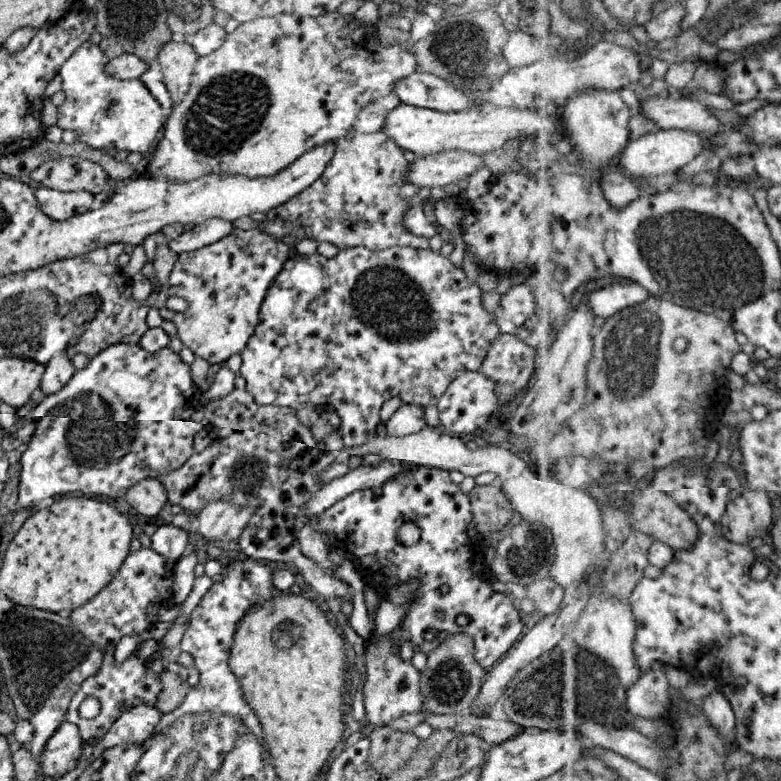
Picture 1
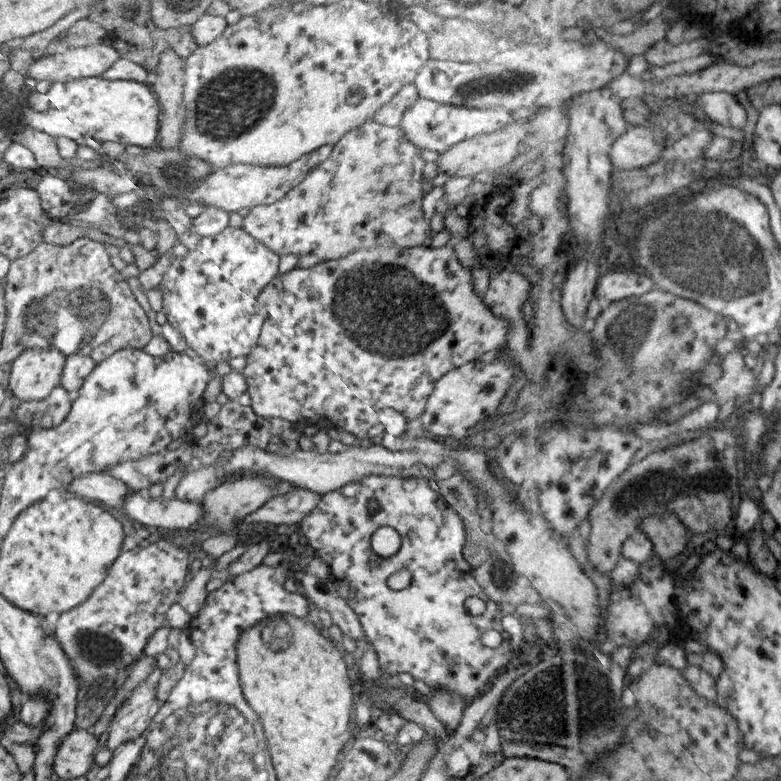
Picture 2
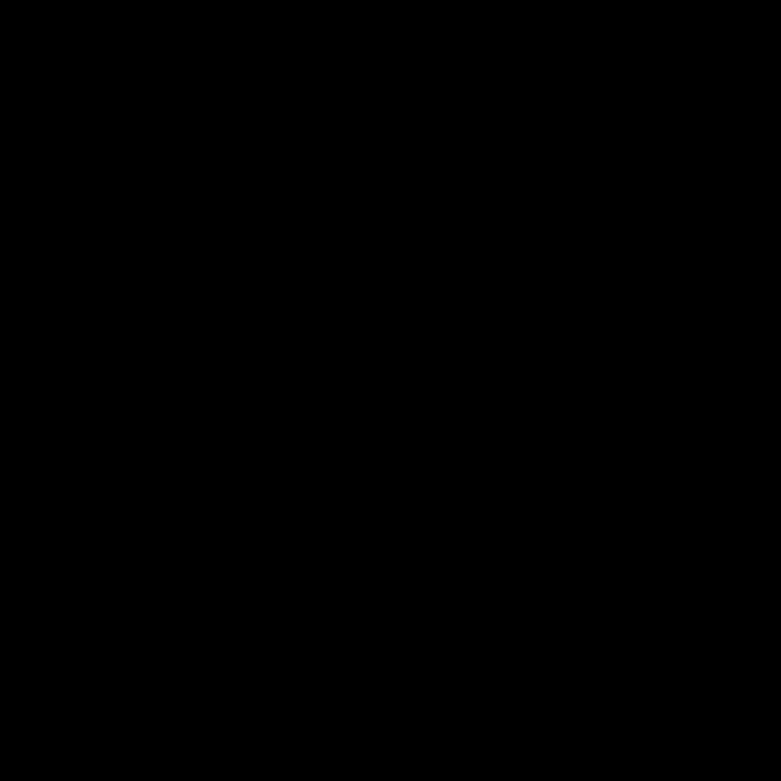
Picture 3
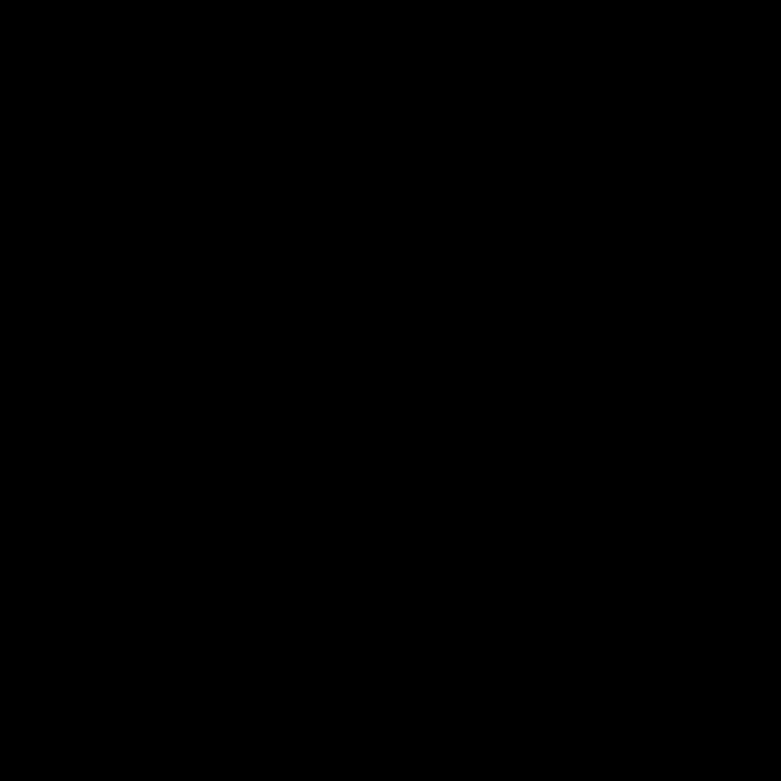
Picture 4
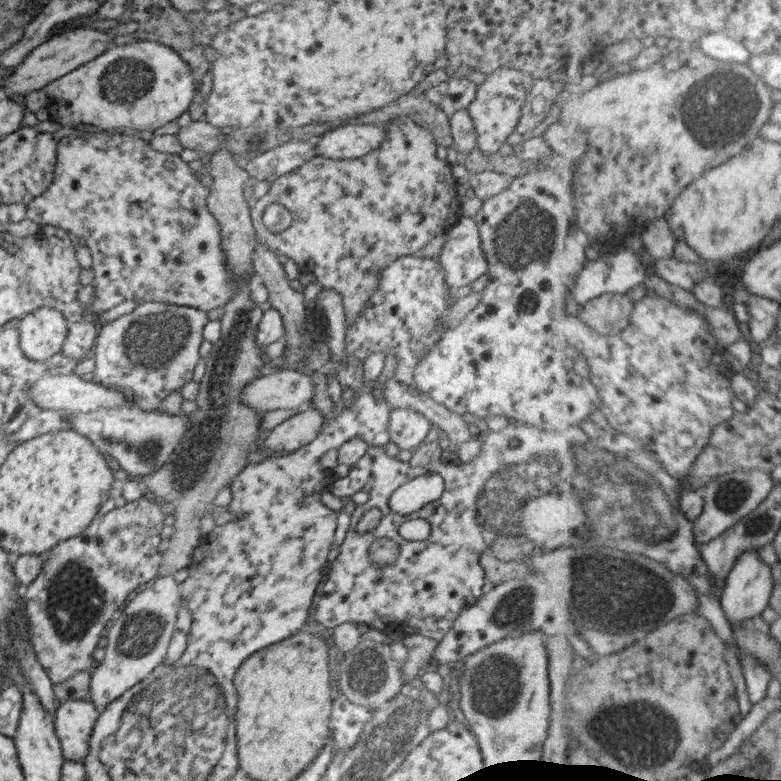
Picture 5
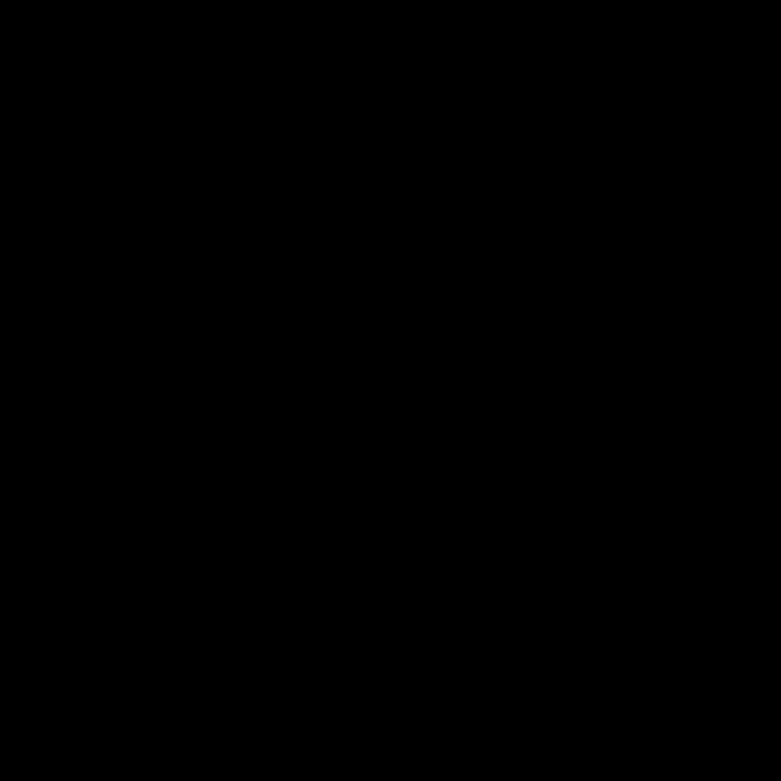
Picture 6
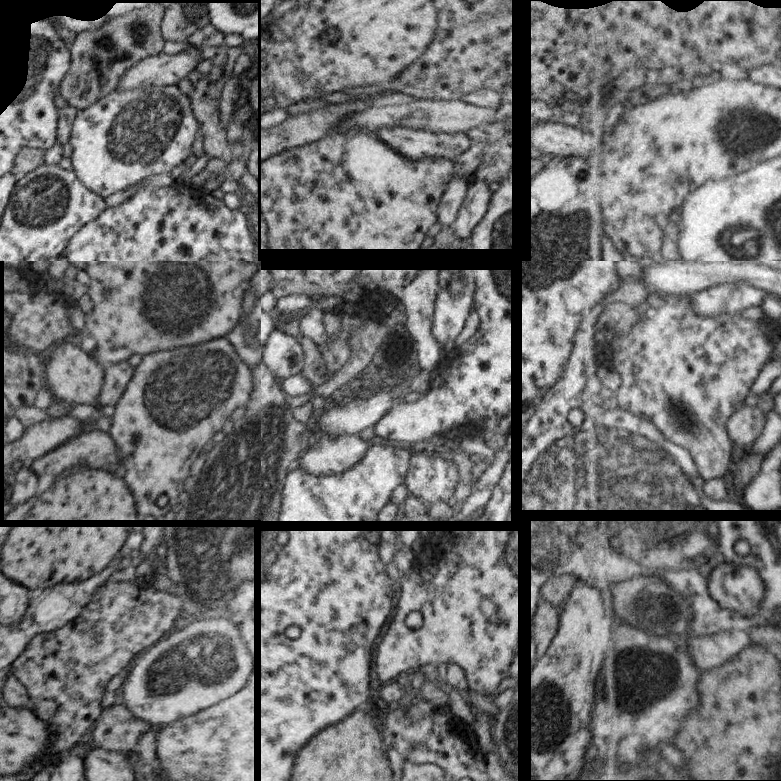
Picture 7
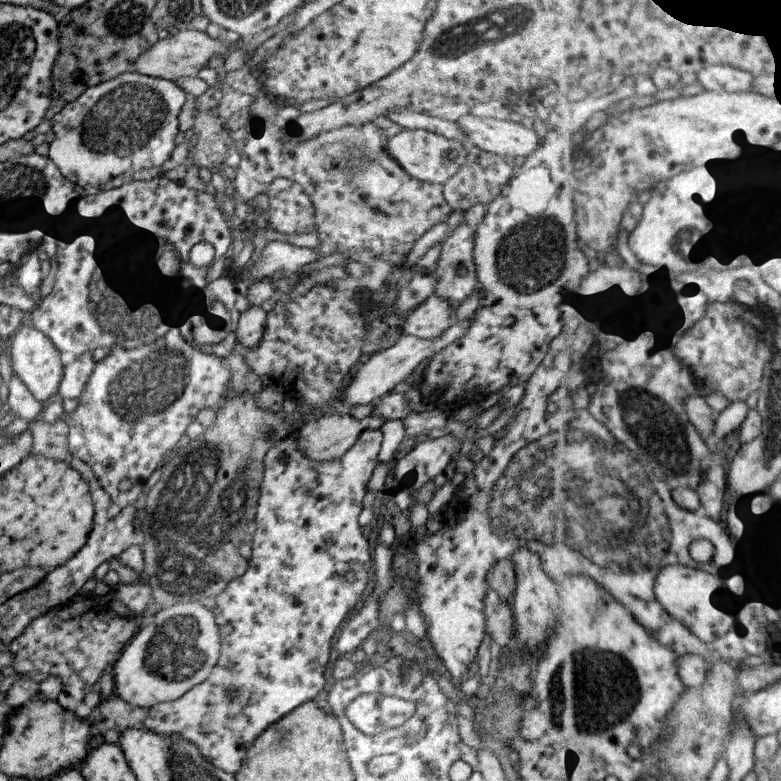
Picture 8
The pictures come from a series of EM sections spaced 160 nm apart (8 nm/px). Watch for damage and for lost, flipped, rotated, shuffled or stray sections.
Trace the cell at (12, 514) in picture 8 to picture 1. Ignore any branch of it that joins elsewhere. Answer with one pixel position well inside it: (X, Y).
(64, 555)

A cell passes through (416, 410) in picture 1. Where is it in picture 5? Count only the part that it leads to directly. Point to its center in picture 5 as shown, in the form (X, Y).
(406, 429)

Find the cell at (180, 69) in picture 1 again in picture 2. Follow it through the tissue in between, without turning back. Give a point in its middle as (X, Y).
(168, 87)

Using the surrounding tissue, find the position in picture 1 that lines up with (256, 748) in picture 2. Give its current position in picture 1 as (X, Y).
(263, 747)

